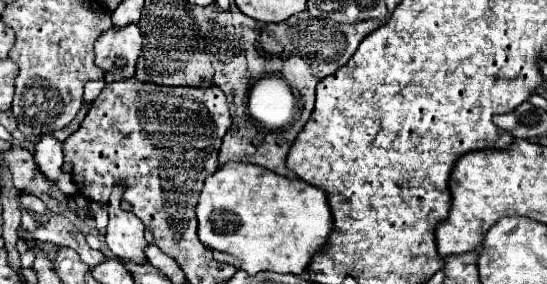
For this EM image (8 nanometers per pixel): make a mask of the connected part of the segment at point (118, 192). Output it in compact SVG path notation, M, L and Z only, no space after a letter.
M119 182L119 184L115 184L115 188L111 192L109 224L107 224L105 242L117 258L127 258L127 260L143 264L147 260L145 258L147 240L143 238L145 224L135 214L123 212L119 208L119 202L123 198L123 188L125 188L125 184Z

